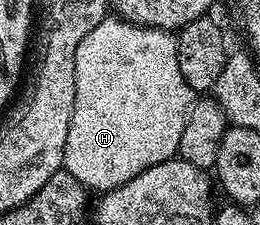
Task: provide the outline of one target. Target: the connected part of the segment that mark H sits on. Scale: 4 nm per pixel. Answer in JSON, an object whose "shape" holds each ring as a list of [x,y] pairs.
{"shape":[[[106,17],[76,48],[76,104],[72,124],[68,124],[68,144],[64,144],[64,169],[91,191],[105,192],[124,185],[140,172],[177,155],[184,120],[188,120],[194,101],[195,91],[180,76],[178,40],[171,31]]]}

